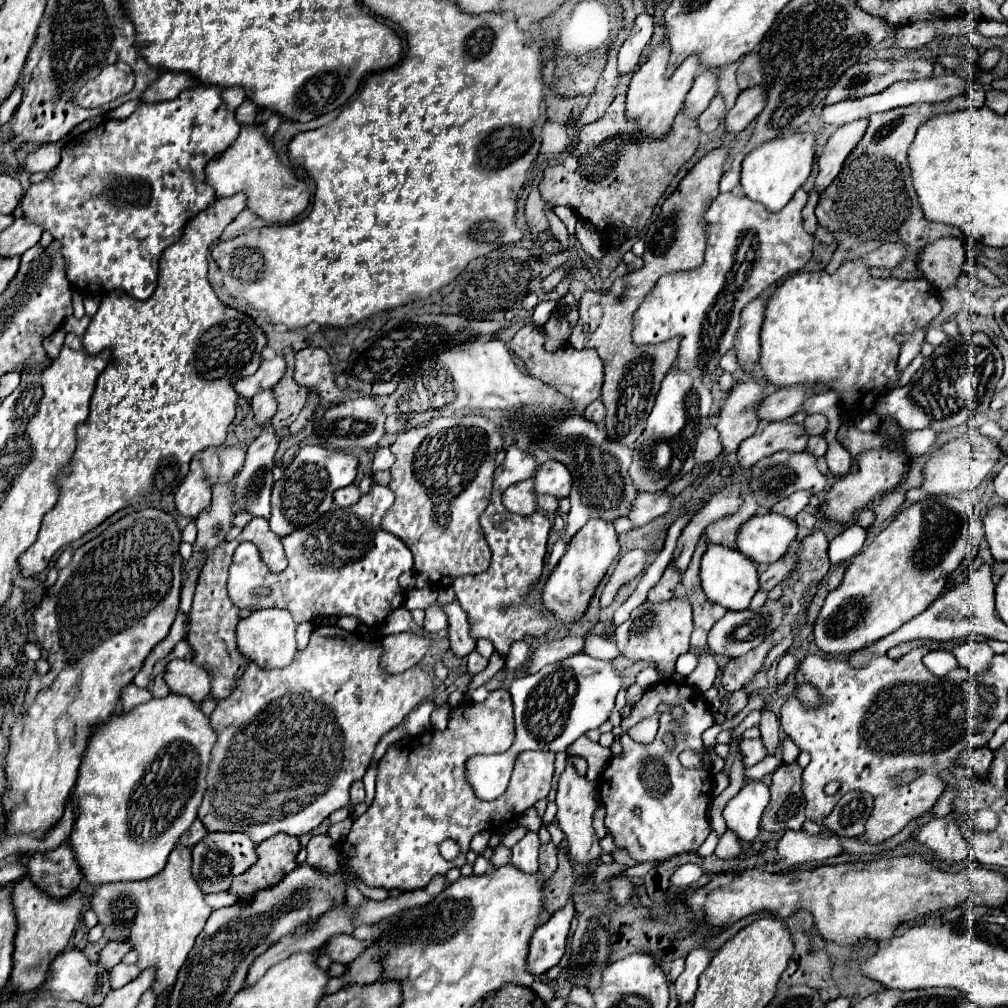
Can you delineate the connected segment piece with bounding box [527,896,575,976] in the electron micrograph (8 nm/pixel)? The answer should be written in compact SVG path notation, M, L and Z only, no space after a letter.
M571 896L569 902L549 918L547 924L539 926L533 932L527 956L527 970L533 976L547 974L561 960L561 956L565 954L567 934L573 916L575 916L575 902Z

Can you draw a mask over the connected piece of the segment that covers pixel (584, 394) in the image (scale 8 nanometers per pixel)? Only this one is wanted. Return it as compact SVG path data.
M527 324L523 326L513 340L509 342L511 350L519 356L519 360L523 360L527 372L553 386L557 392L561 392L571 404L573 404L573 412L575 414L583 414L585 408L597 400L601 396L601 384L603 384L603 360L599 358L599 354L593 348L587 350L575 350L571 344L563 344L559 350L555 352L547 352L545 350L545 334L541 328Z

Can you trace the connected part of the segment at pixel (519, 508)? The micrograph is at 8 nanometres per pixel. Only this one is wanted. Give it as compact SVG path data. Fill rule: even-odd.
M523 480L513 486L509 486L503 492L503 504L513 512L513 514L533 514L537 510L535 494L533 494L533 480Z

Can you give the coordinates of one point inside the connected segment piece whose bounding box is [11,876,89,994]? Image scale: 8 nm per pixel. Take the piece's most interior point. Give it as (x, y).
(44, 925)

